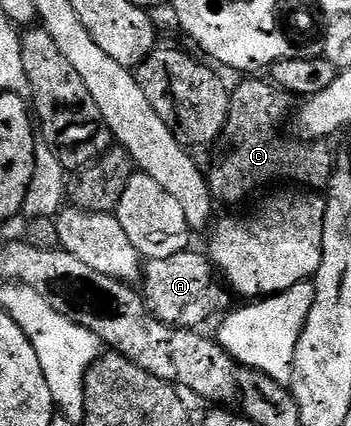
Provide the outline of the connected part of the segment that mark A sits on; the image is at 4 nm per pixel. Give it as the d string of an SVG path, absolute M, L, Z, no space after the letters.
M194 251L172 254L168 258L147 259L141 271L140 293L146 310L173 328L201 329L201 324L212 319L222 308L223 289L216 279L215 269L203 253L201 256Z

